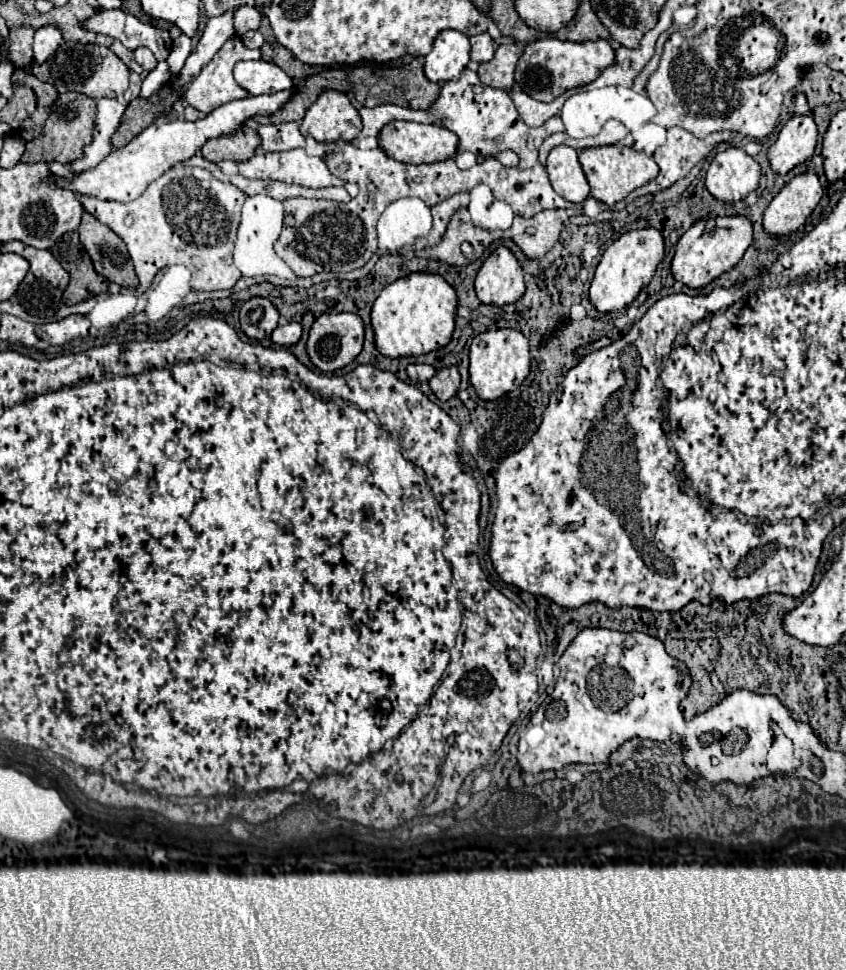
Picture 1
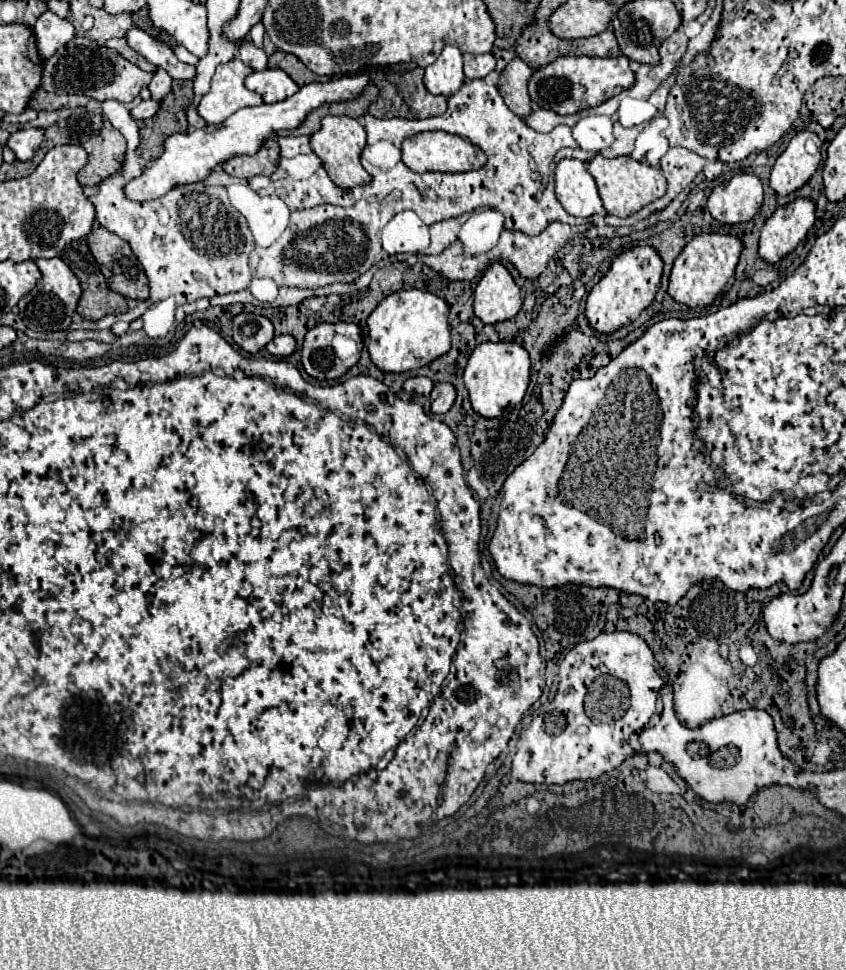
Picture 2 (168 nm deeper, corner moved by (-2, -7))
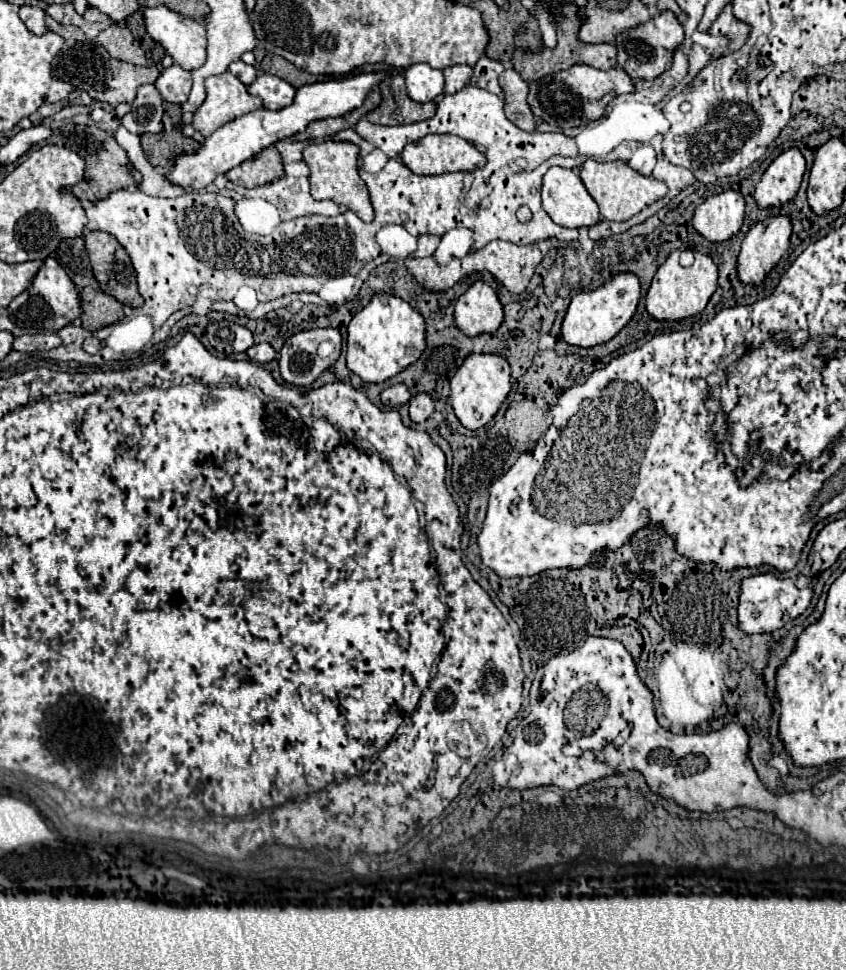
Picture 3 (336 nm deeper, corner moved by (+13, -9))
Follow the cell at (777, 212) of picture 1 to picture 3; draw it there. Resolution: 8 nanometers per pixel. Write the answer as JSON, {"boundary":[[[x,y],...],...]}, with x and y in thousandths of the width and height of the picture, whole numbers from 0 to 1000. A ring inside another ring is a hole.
{"boundary":[[[928,222],[911,224],[885,236],[871,267],[871,286],[881,294],[897,294],[933,257],[935,228]]]}

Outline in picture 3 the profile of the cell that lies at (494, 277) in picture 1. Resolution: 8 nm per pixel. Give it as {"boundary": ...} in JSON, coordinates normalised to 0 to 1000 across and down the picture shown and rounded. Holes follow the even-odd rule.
{"boundary":[[[571,290],[559,292],[538,312],[538,335],[554,347],[585,343],[595,331],[587,302]]]}

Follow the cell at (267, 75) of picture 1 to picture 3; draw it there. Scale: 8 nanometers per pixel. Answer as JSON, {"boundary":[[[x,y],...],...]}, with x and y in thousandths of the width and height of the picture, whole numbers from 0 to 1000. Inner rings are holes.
{"boundary":[[[318,75],[306,77],[292,90],[292,94],[297,98],[309,100],[313,104],[313,112],[320,112],[320,114],[330,114],[330,112],[344,108],[346,102],[349,102],[349,96],[351,96],[351,92],[344,86],[335,84],[332,79],[318,77]]]}

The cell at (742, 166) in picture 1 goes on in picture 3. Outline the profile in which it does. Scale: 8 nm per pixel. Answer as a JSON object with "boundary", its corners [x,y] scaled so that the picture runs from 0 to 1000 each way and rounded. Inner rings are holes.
{"boundary":[[[855,197],[840,201],[819,222],[819,234],[840,251],[862,248],[874,240],[881,222],[881,205],[871,197]]]}

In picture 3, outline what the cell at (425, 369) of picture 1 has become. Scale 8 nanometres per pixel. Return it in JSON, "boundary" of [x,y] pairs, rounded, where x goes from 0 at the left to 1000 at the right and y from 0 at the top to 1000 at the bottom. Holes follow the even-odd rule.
{"boundary":[[[474,395],[474,397],[465,397],[465,399],[460,399],[460,401],[455,401],[453,405],[450,405],[450,415],[455,418],[455,420],[472,420],[472,418],[476,418],[476,415],[481,415],[486,411],[486,407],[483,407],[483,401]]]}

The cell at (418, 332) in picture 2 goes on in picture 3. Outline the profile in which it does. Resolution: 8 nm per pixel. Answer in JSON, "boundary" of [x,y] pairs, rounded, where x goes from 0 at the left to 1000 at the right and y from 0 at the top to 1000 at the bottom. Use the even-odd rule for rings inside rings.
{"boundary":[[[443,304],[410,337],[410,380],[431,395],[453,395],[491,374],[502,360],[502,329],[467,304]]]}

